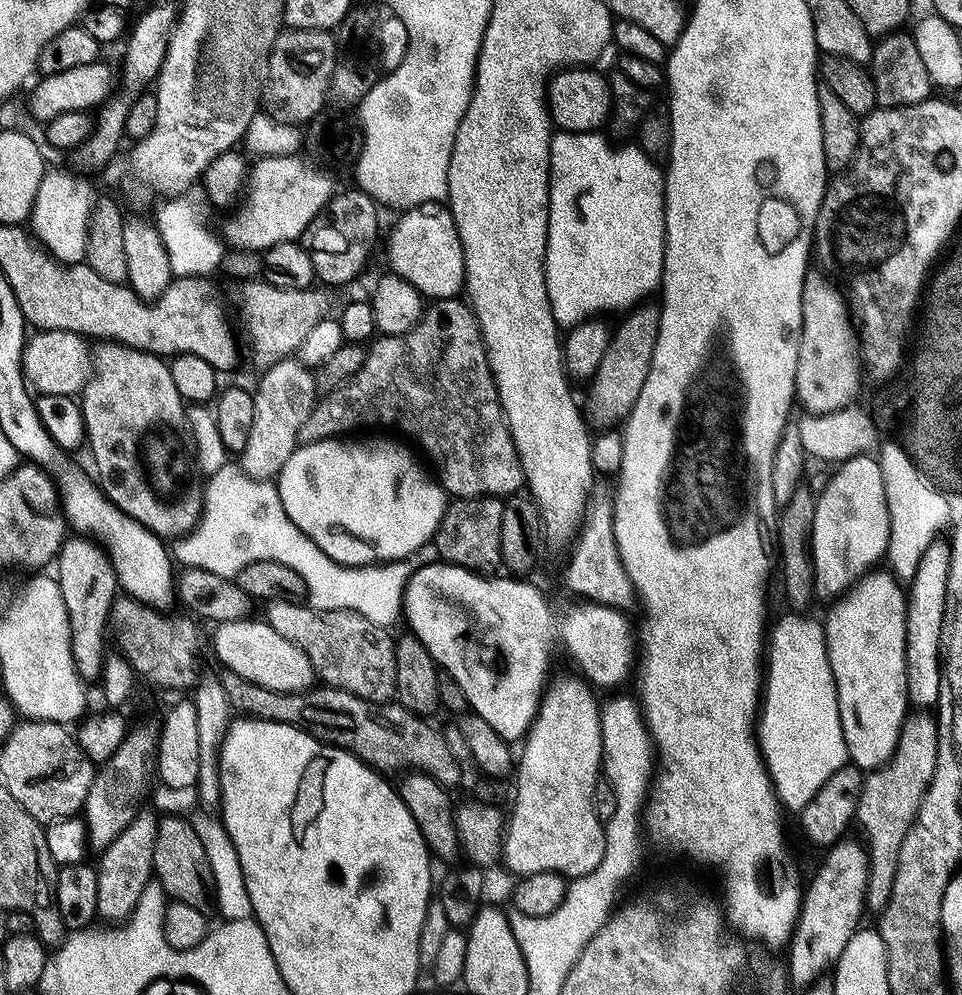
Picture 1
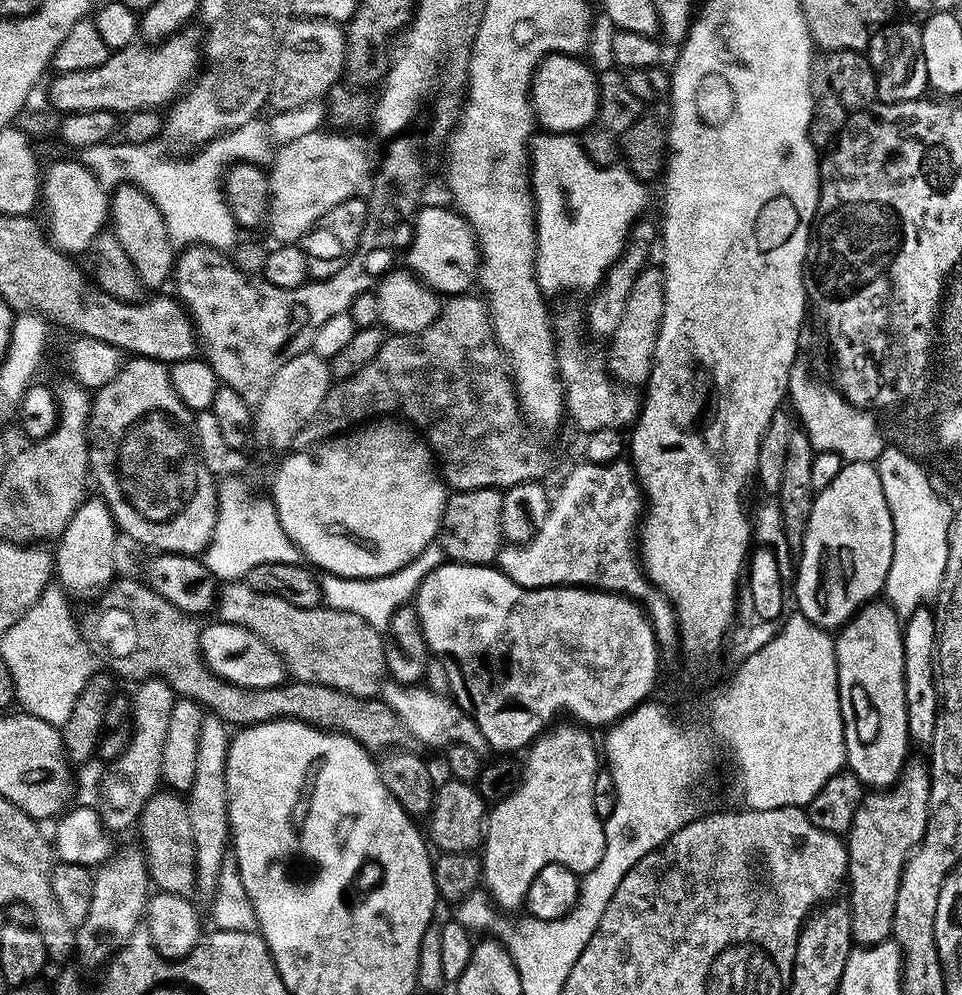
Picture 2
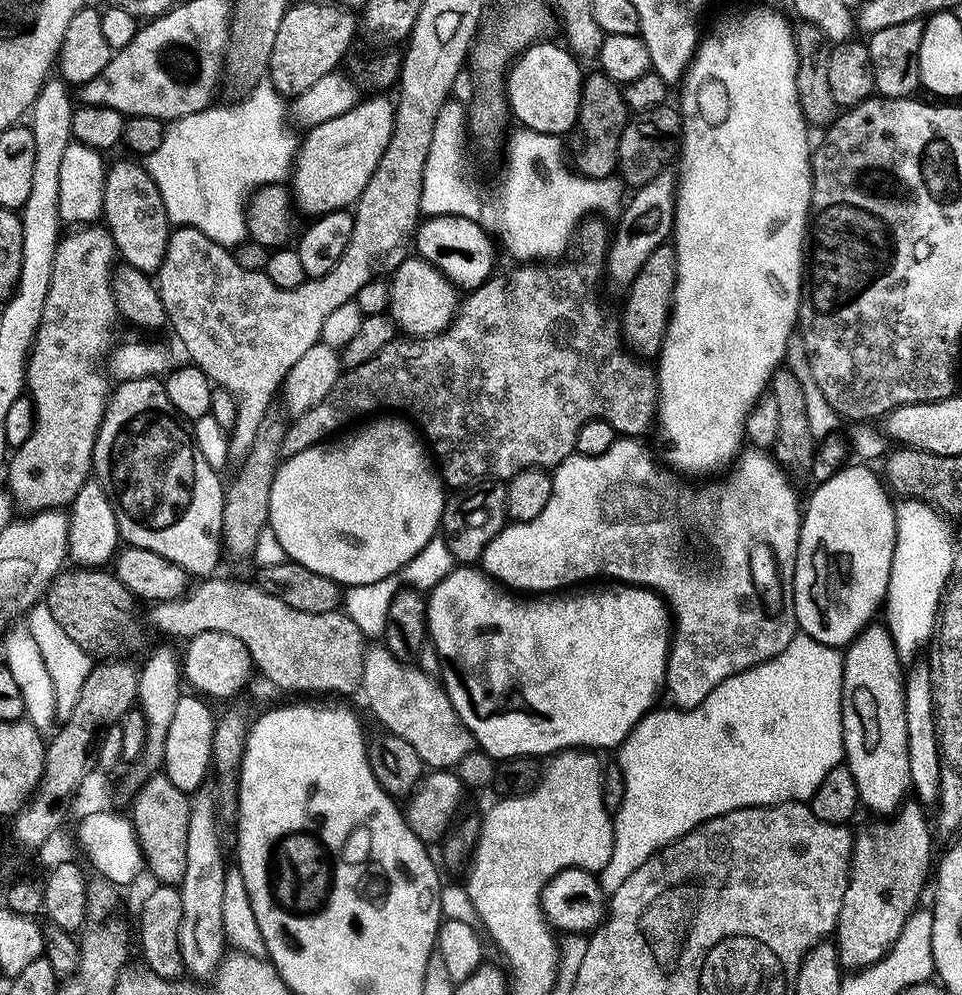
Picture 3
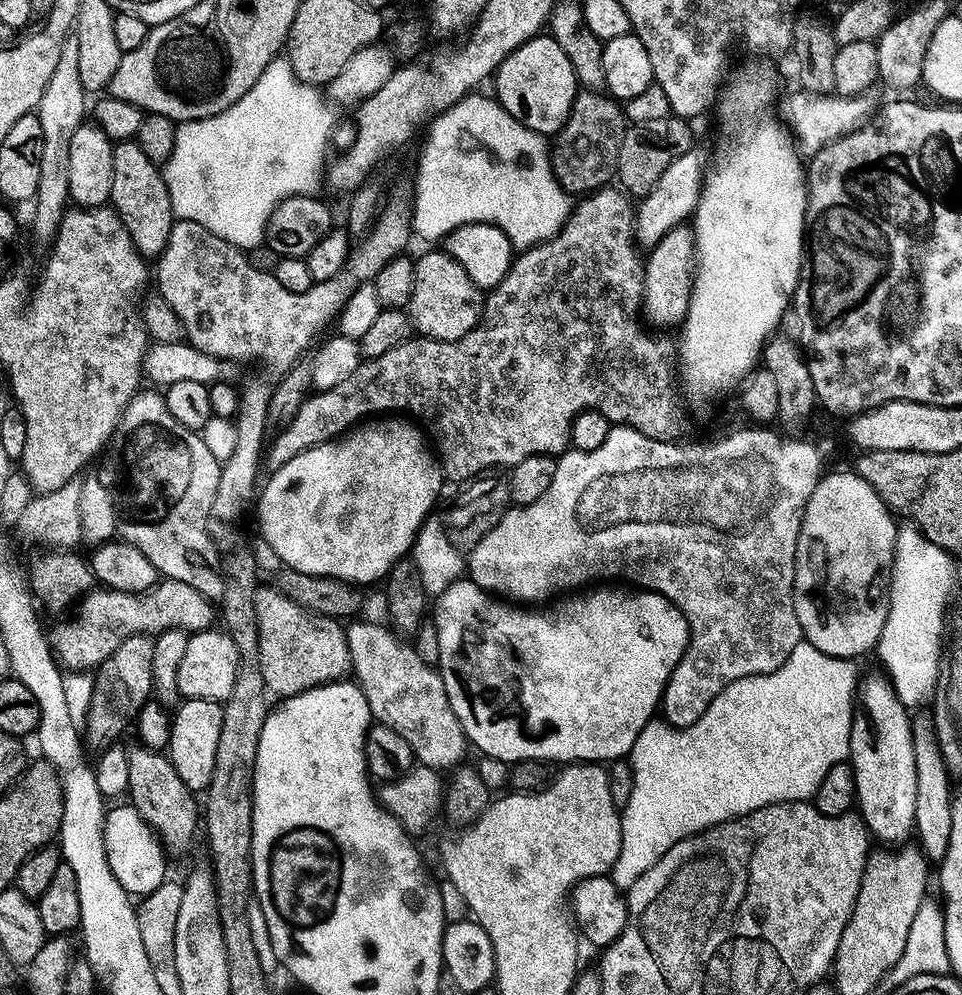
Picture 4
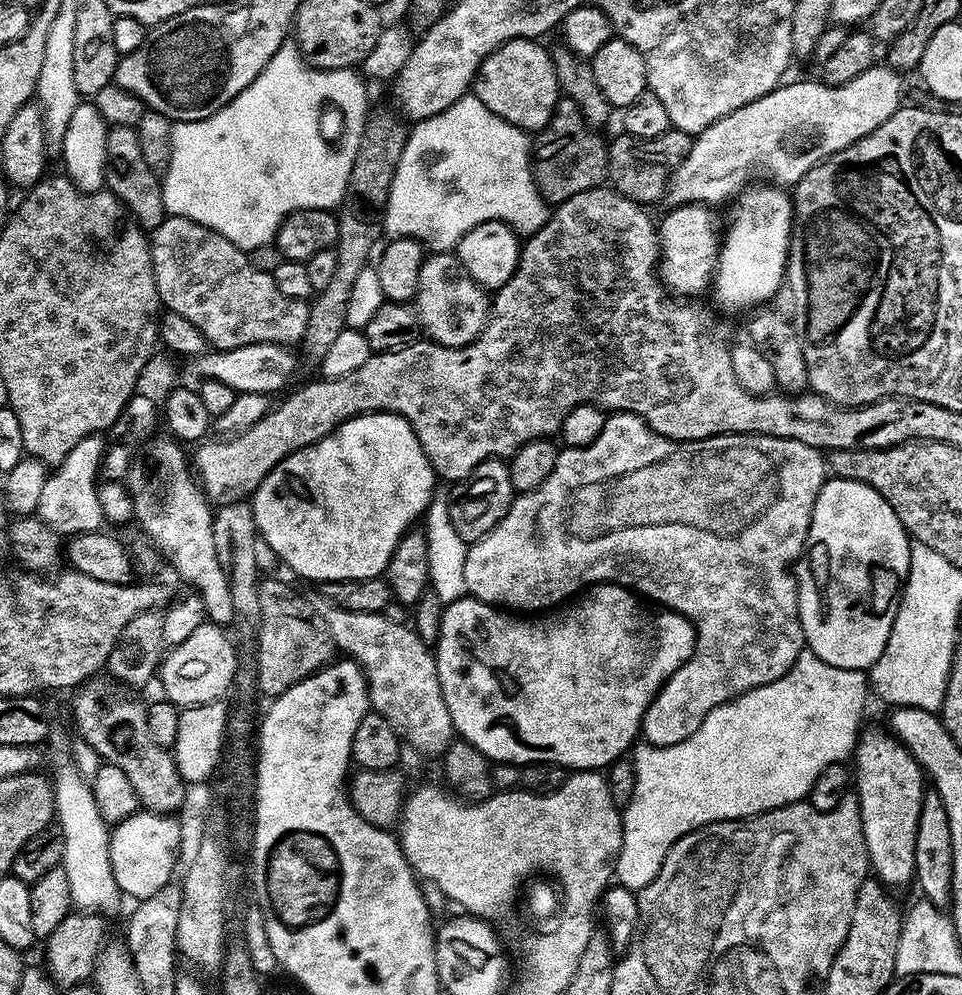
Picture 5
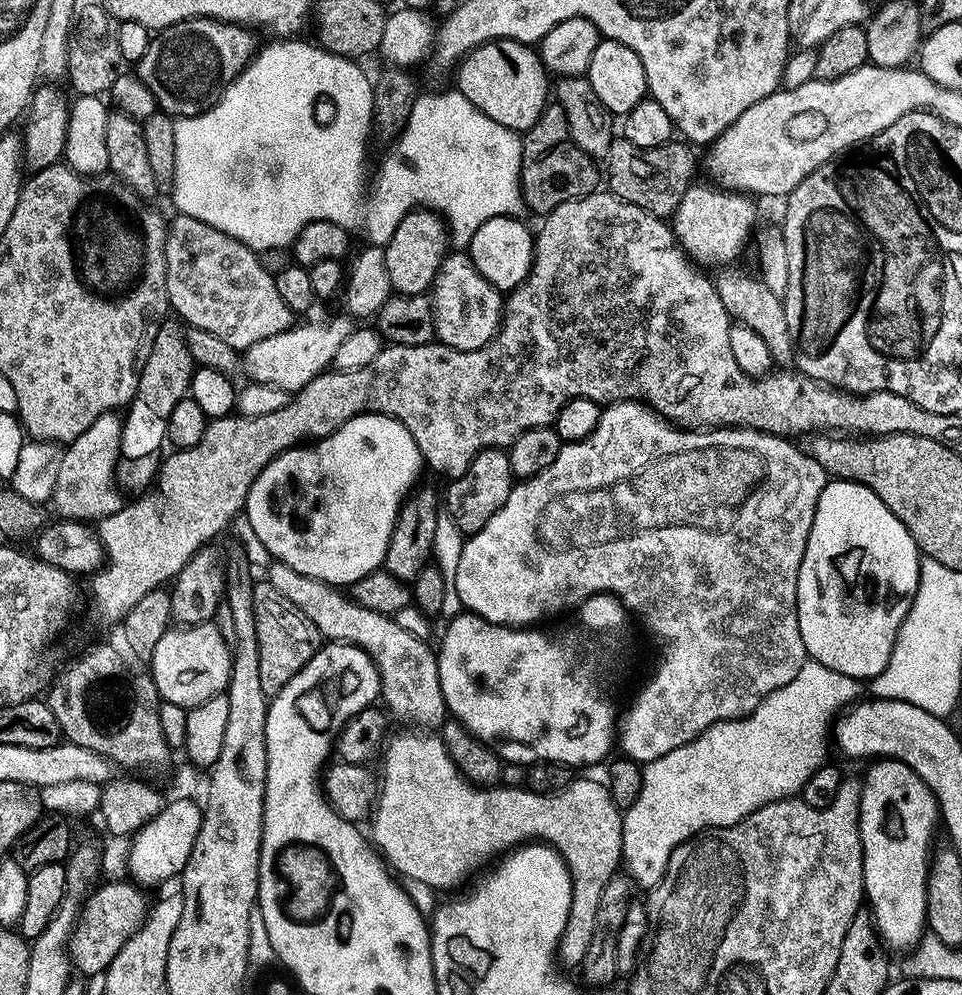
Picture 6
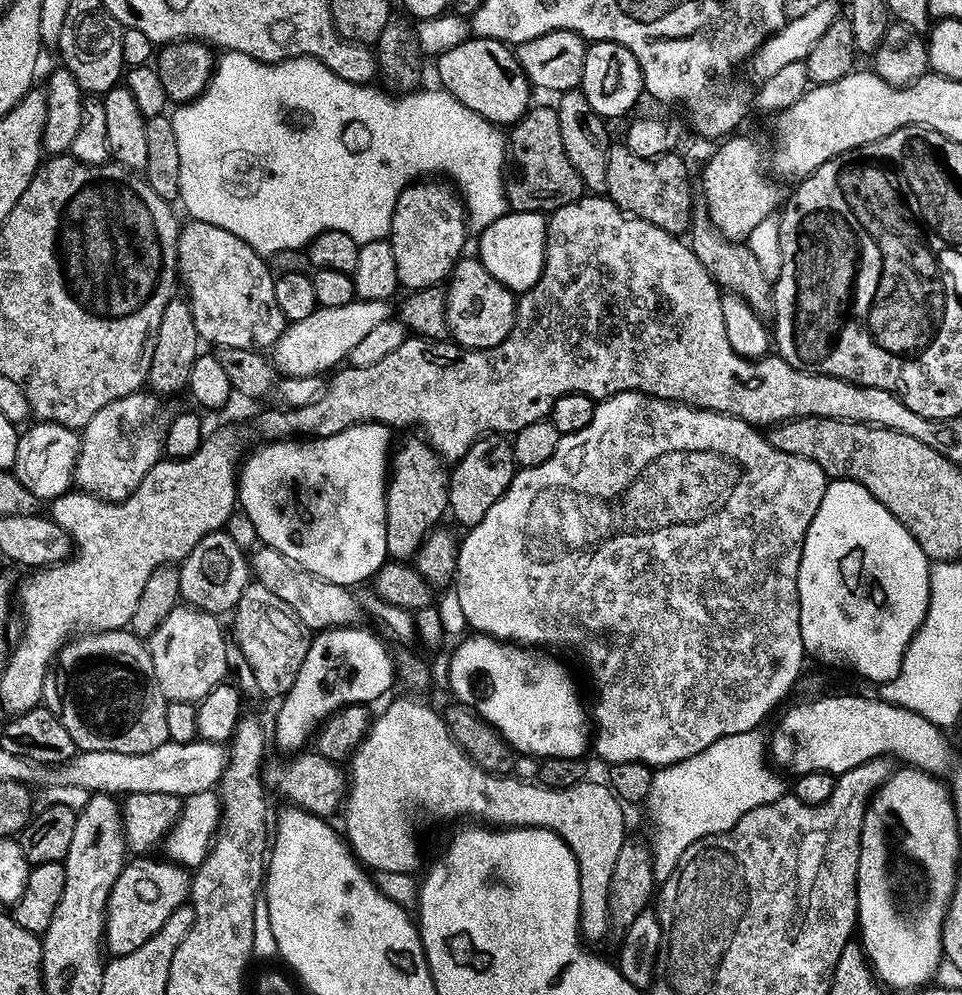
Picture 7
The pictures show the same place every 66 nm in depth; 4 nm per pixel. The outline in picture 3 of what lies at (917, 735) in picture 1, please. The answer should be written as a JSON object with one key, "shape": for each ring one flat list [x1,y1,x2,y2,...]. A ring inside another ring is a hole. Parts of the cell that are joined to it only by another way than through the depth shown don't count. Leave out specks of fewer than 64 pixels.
{"shape":[[908,798,887,818,872,818,869,824,855,829,848,889,846,898,842,898,840,920,834,933,841,969,869,968,881,960,904,933,906,922,917,909,924,878,930,874,928,866,934,862,934,832,929,815,927,818,924,812,925,805,915,798]]}

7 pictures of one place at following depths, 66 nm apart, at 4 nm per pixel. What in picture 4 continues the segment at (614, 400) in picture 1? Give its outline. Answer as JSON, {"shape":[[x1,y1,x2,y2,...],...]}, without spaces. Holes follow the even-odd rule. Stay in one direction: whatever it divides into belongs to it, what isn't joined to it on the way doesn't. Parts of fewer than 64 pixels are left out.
{"shape":[[687,227,672,228,652,248,647,249,644,260,644,295,642,320,652,330,672,330,683,321,688,312,694,275,694,245]]}

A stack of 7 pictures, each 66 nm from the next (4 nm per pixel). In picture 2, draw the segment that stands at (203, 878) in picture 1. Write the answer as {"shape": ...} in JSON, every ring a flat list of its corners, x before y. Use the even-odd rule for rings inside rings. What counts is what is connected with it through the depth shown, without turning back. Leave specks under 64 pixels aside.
{"shape":[[171,790,156,791,141,812,138,828,149,881,166,894,191,897,197,891,196,851,187,799]]}

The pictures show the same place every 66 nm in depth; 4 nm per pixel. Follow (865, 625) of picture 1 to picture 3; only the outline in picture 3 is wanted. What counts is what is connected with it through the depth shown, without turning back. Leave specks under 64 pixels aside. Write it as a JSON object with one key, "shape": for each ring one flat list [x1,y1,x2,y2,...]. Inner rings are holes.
{"shape":[[873,622,867,628,863,628,856,635,855,640,847,645,844,657,844,677,842,678,842,730,844,731,844,760,848,765,850,774,854,774,854,782,858,782,858,794,860,803,866,809,869,808,872,814,891,814,904,803,910,792,912,779,910,778,910,758,908,757,908,747,906,746,906,706,904,705,904,678,905,669,902,667,900,655,896,652,896,647,892,641,891,634,883,623]]}

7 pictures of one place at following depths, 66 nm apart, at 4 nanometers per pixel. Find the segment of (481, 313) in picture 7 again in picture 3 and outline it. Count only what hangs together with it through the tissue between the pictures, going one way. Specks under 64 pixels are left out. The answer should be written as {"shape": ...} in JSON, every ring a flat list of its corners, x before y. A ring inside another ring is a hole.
{"shape":[[409,254,396,269,391,269,390,298,387,315,392,317,397,329,405,337,419,338,445,332,456,317,458,289,430,262,421,256]]}

